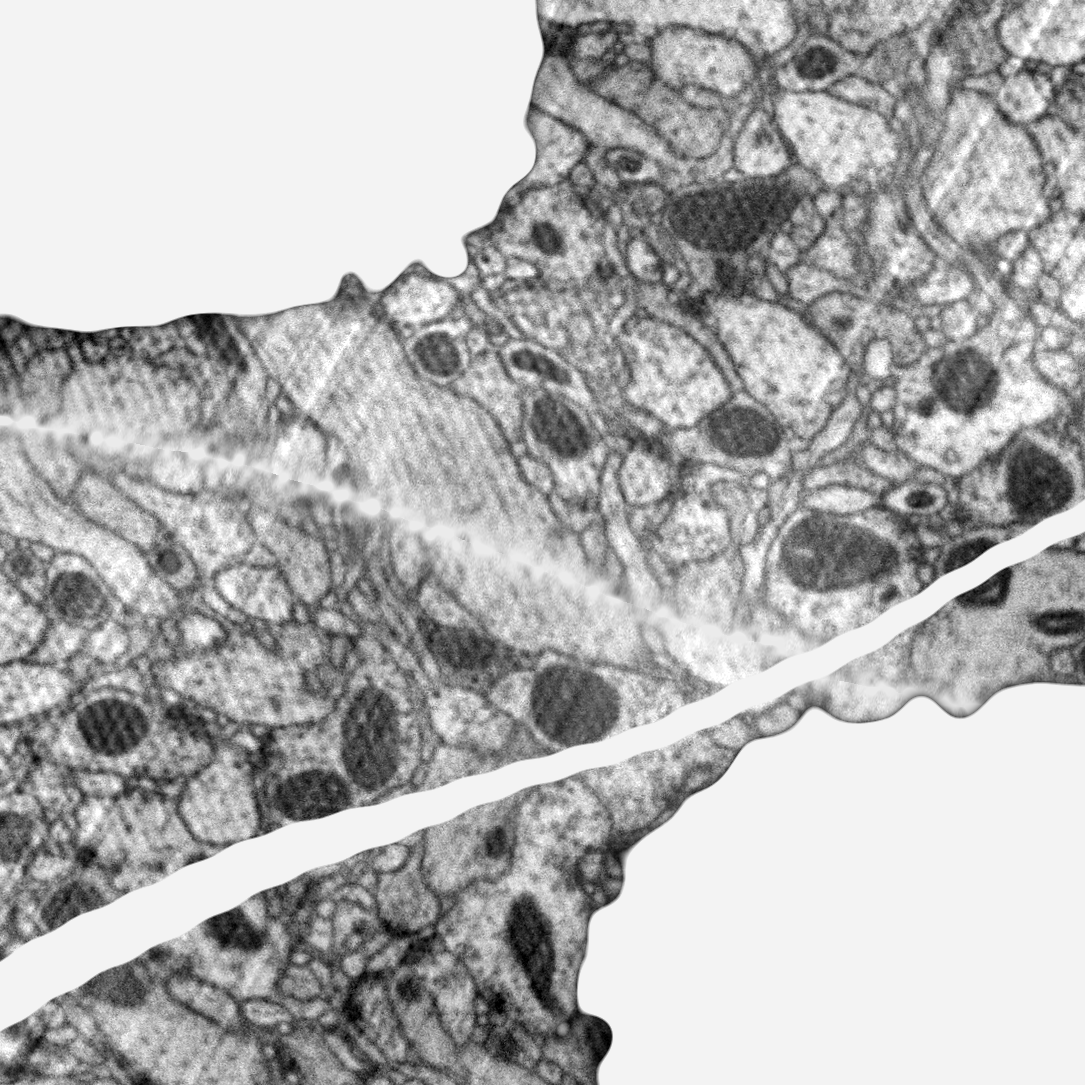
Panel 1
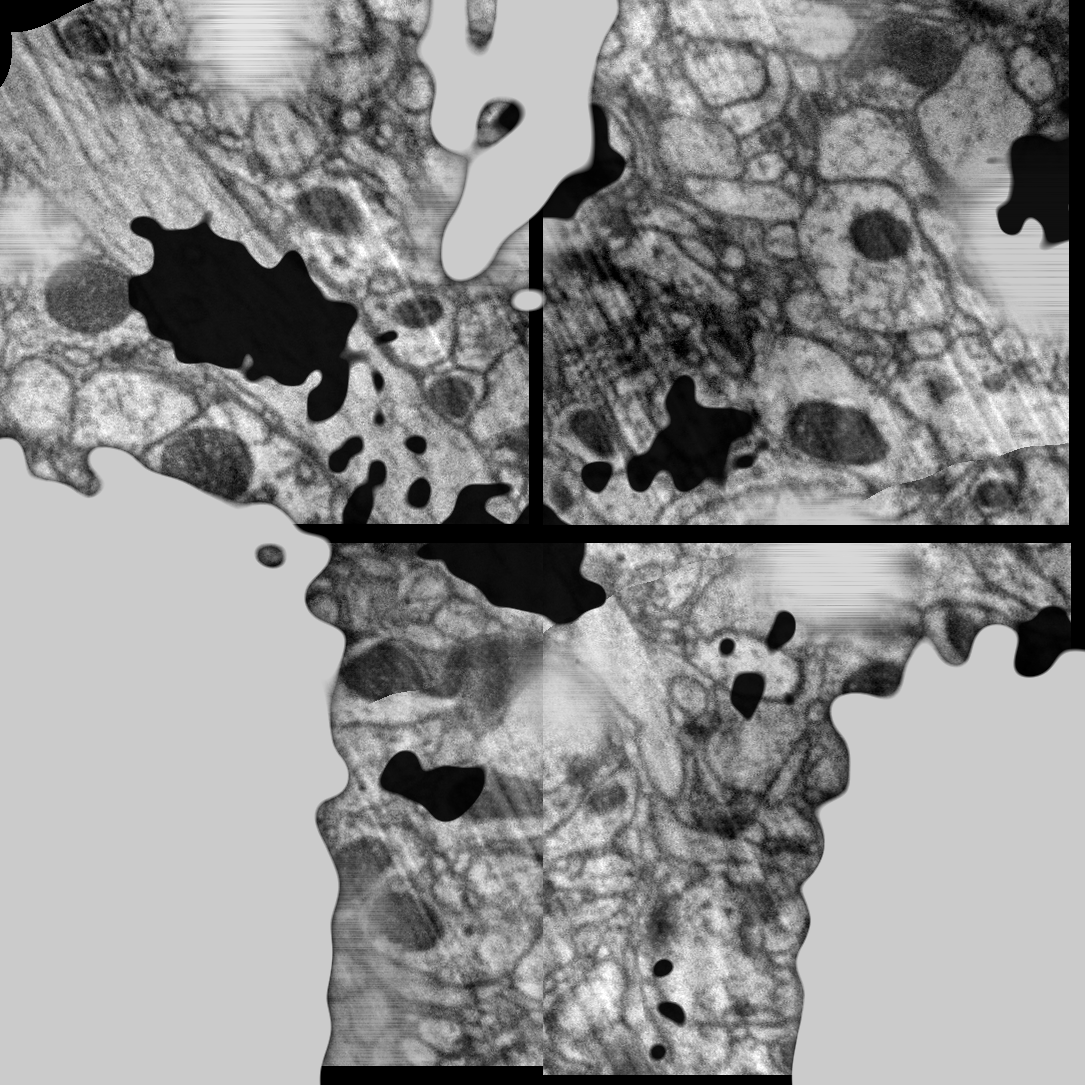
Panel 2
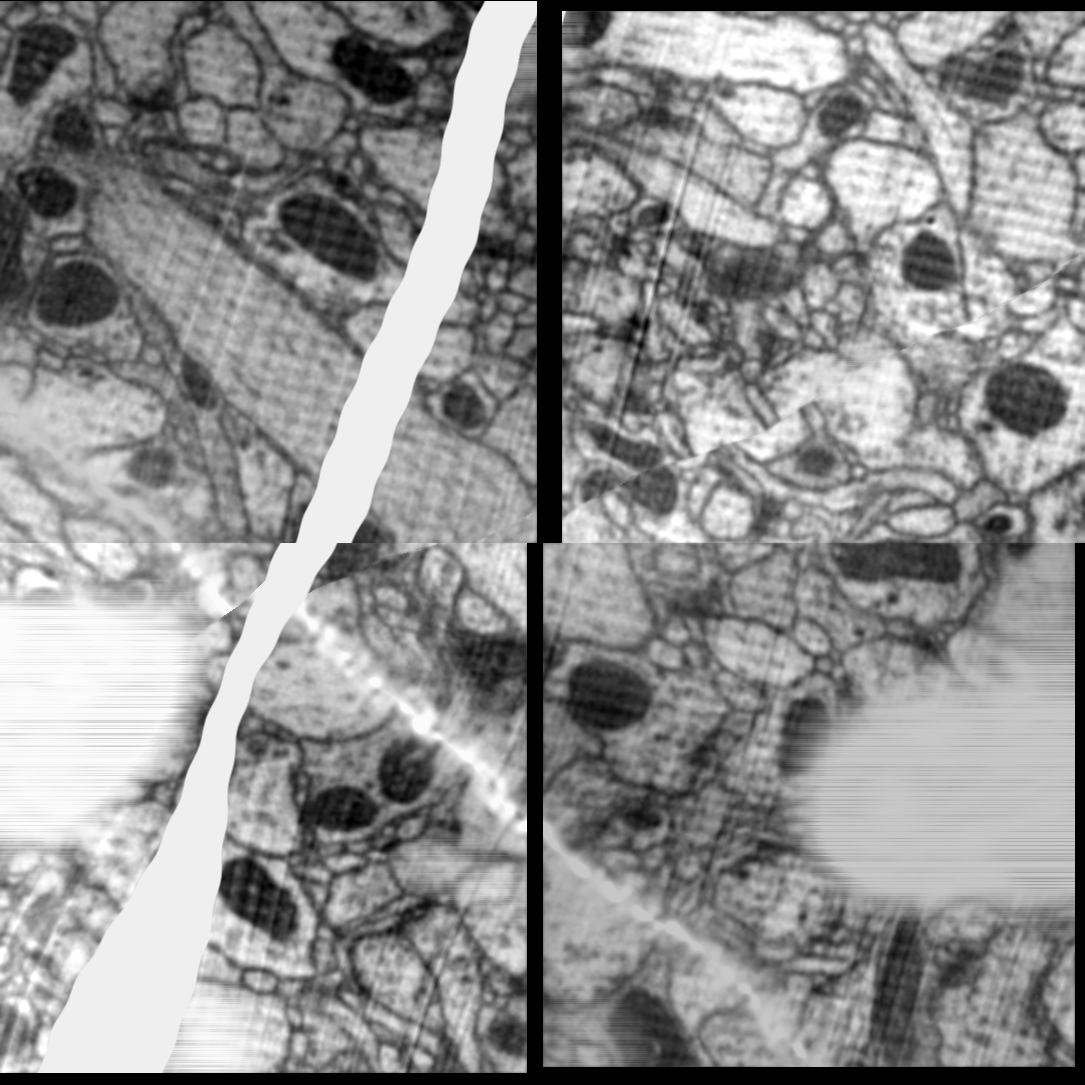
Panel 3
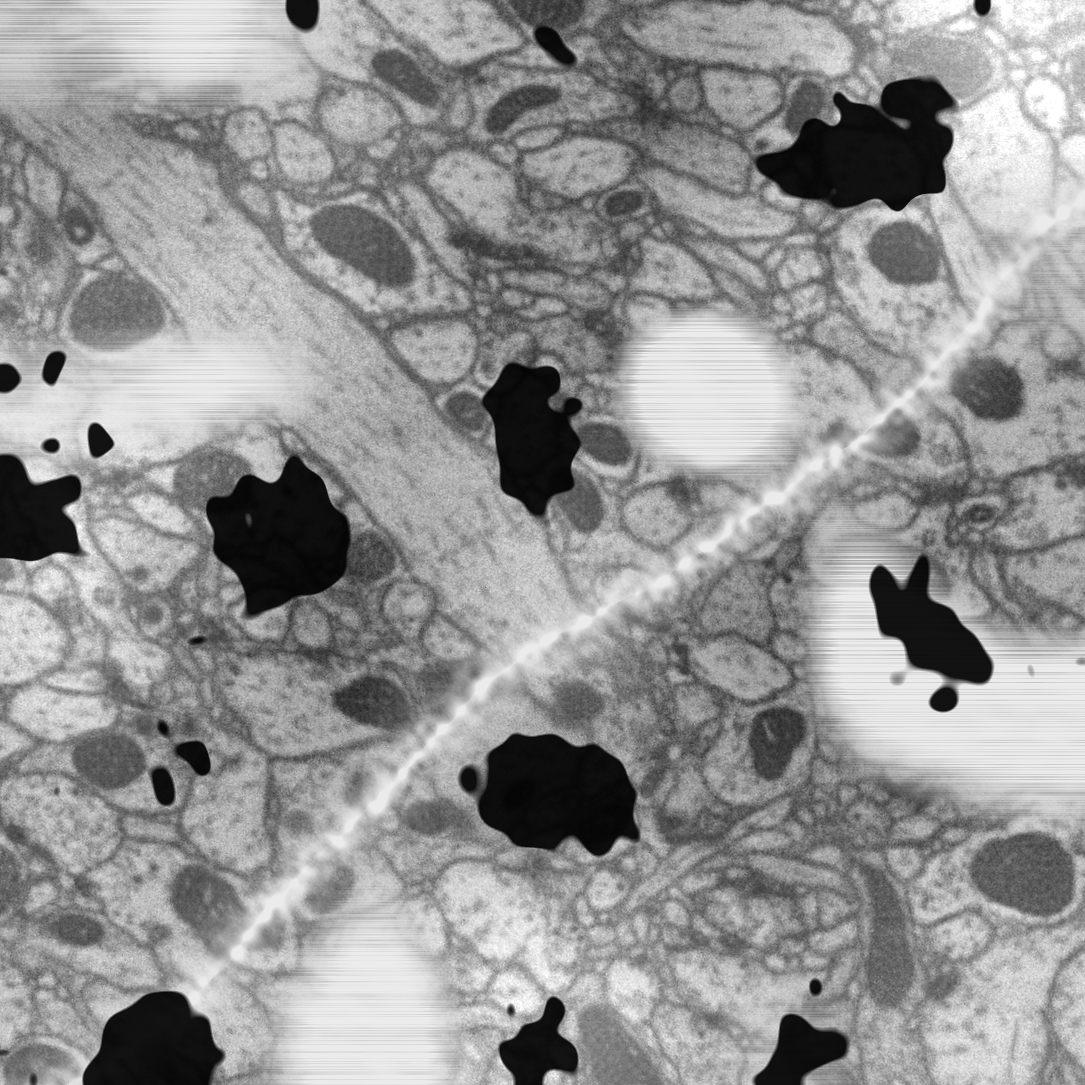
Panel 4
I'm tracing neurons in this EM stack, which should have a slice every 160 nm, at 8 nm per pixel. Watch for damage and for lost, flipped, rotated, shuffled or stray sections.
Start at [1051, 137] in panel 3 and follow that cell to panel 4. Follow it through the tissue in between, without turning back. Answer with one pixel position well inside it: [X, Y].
[1045, 99]

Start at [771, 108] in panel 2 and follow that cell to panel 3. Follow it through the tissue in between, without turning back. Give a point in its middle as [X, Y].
[840, 116]

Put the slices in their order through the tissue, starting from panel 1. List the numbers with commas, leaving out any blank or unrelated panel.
1, 3, 4, 2

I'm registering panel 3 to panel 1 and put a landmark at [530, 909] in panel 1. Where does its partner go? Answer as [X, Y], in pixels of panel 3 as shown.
[568, 882]

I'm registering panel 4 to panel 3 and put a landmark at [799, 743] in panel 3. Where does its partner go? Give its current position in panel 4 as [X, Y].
[770, 753]

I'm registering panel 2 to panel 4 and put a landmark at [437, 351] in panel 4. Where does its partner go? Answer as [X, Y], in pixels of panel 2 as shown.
[414, 329]

